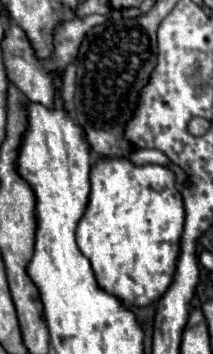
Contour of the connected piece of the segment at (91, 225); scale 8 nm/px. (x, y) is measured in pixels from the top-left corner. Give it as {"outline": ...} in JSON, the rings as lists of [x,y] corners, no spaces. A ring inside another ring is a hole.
{"outline":[[[123,158],[123,160],[95,160],[95,166],[91,168],[89,204],[87,204],[87,210],[85,210],[83,218],[79,220],[79,226],[77,226],[77,246],[89,258],[99,288],[103,288],[105,292],[117,296],[125,304],[133,304],[133,306],[141,308],[141,306],[149,306],[149,304],[157,302],[167,292],[167,288],[173,280],[175,264],[177,264],[177,256],[179,256],[179,240],[181,240],[181,234],[183,234],[183,222],[185,222],[183,198],[181,198],[179,190],[175,188],[175,176],[169,168],[165,168],[165,166],[135,166],[127,158]]]}

